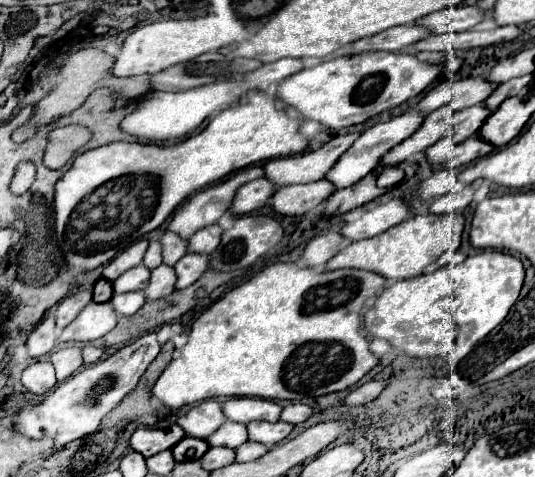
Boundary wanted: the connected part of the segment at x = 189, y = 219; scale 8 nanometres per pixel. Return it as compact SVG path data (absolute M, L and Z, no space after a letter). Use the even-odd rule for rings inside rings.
M249 166L229 180L197 192L175 212L169 230L177 232L181 238L189 238L197 230L209 224L217 224L217 220L225 212L229 212L229 204L233 202L233 194L237 192L237 188L257 178L265 178L265 170L261 166Z

